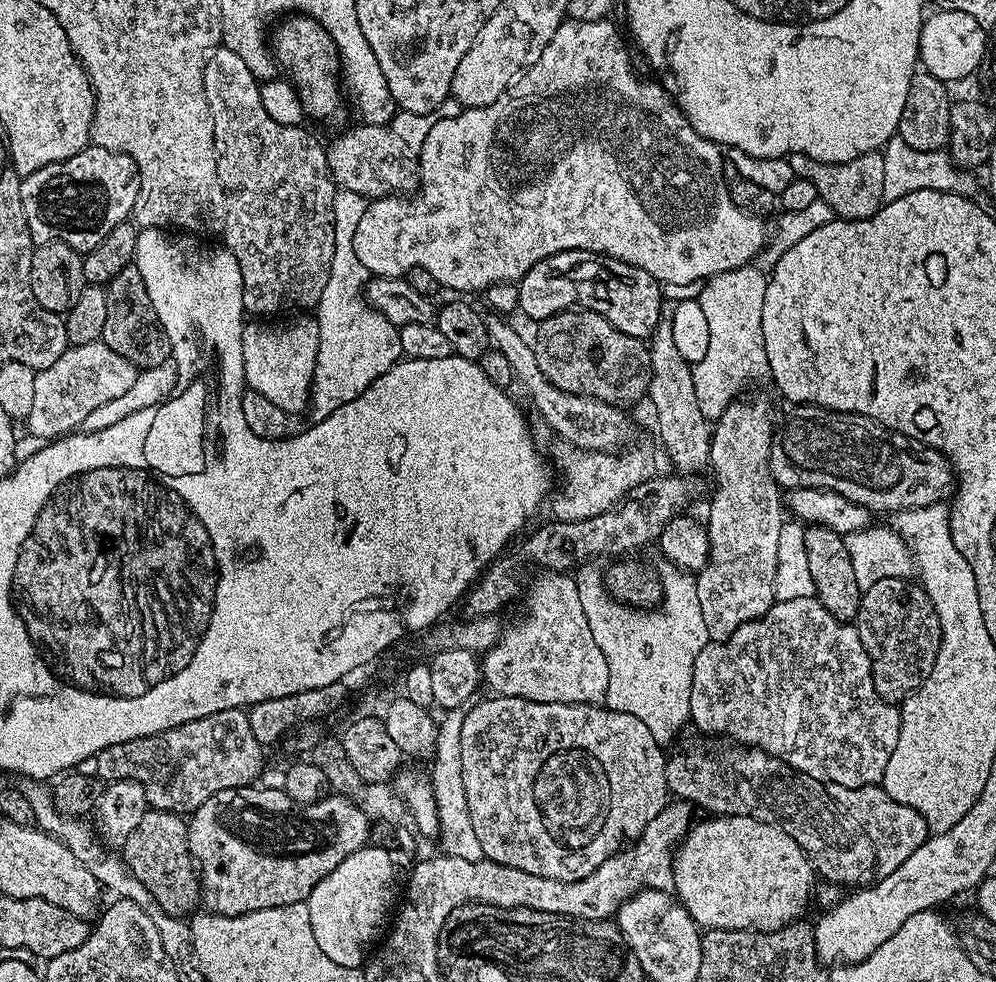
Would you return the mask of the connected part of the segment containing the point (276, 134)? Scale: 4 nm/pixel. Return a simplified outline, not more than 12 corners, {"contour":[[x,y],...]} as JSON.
{"contour":[[205,59],[222,244],[245,313],[315,309],[335,254],[327,151],[250,66]]}

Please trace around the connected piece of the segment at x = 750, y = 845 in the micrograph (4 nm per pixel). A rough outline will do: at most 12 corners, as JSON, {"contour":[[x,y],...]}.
{"contour":[[717,815],[674,852],[701,929],[797,923],[818,880],[778,824]]}

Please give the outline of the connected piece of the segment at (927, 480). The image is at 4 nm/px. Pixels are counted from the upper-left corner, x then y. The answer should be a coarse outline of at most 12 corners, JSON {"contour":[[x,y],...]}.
{"contour":[[791,410],[768,459],[781,489],[872,514],[953,495],[939,448],[868,414]]}

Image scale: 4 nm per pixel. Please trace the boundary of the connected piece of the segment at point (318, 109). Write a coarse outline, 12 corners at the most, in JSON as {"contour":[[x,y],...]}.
{"contour":[[292,14],[270,42],[309,119],[344,103],[329,32]]}

